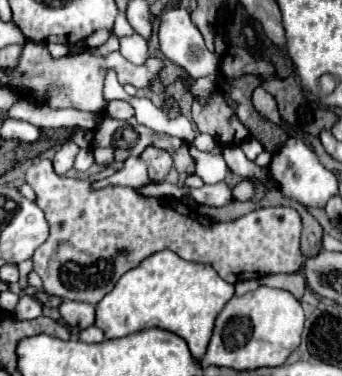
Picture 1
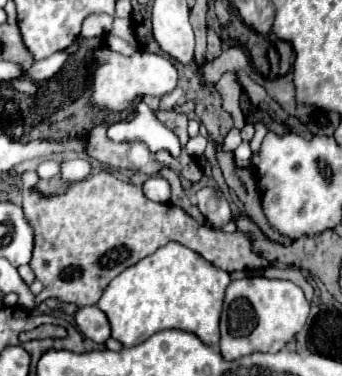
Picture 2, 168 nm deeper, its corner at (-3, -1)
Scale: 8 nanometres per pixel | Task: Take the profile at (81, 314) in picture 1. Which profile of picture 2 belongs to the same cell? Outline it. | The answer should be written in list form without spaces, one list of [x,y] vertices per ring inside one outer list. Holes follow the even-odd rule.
[[[95,305],[81,307],[75,315],[75,321],[77,321],[79,331],[87,339],[93,339],[95,343],[105,343],[111,337],[111,327],[109,327],[107,315]]]

